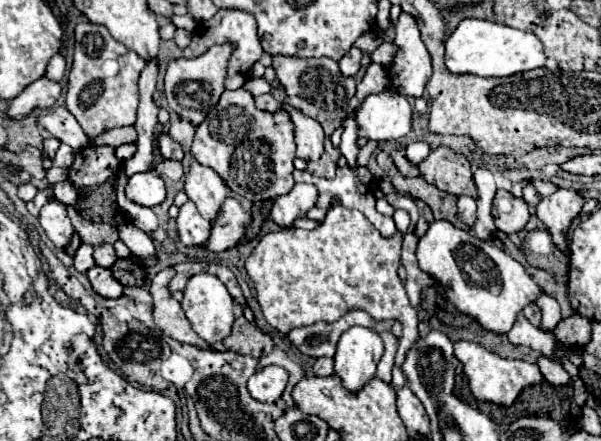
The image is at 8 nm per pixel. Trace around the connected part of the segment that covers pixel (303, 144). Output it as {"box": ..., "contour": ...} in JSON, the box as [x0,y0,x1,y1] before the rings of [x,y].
{"box":[270,89,324,161],"contour":[[[272,89],[270,91],[272,97],[276,97],[276,101],[280,103],[282,111],[288,113],[292,125],[294,125],[294,137],[296,137],[296,157],[304,159],[304,161],[314,161],[322,155],[324,151],[324,133],[322,127],[316,119],[304,115],[302,111],[294,109],[288,103],[288,95],[286,91],[280,89]]]}

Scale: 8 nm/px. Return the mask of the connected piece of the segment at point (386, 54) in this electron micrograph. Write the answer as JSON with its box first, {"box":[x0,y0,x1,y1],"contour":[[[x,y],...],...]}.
{"box":[372,43,396,67],"contour":[[[382,43],[382,45],[372,53],[372,61],[388,67],[388,65],[390,65],[390,57],[392,57],[394,51],[396,51],[396,47],[394,47],[392,43]]]}

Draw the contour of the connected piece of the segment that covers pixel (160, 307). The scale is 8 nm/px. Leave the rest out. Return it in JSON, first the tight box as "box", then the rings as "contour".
{"box":[150,267,212,349],"contour":[[[166,267],[150,283],[150,295],[154,299],[154,323],[162,333],[166,333],[168,337],[172,337],[176,341],[182,341],[182,343],[188,343],[194,347],[202,347],[202,349],[212,349],[192,329],[182,305],[176,299],[172,299],[172,295],[166,289],[166,285],[174,277],[174,273],[176,273],[174,267]]]}

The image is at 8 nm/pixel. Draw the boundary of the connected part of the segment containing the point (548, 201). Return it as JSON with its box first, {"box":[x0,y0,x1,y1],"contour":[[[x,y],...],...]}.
{"box":[536,189,584,251],"contour":[[[558,189],[548,197],[542,197],[536,205],[536,217],[552,233],[552,239],[560,251],[568,247],[566,231],[572,219],[580,213],[584,197],[574,189]]]}

